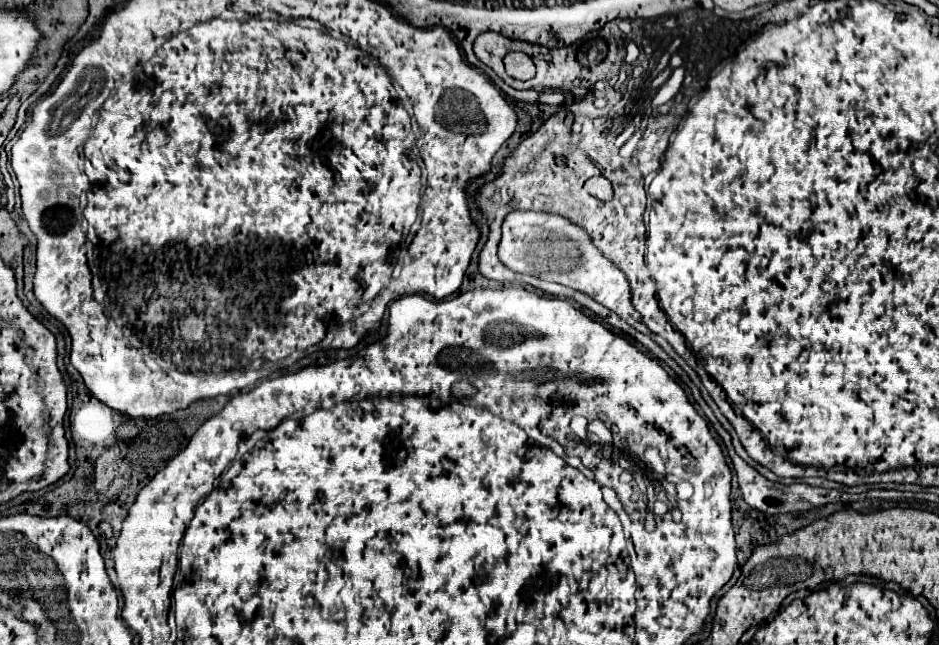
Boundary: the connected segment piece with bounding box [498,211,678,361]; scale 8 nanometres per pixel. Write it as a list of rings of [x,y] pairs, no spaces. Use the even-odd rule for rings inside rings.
[[[512,211],[502,225],[502,241],[498,247],[498,255],[500,261],[506,263],[506,267],[516,273],[536,275],[540,279],[548,279],[552,283],[560,283],[586,293],[600,305],[620,315],[628,325],[652,337],[674,361],[678,359],[678,353],[668,343],[664,343],[662,337],[654,335],[642,323],[642,315],[632,305],[632,291],[628,277],[596,249],[592,237],[574,221],[546,211]]]

